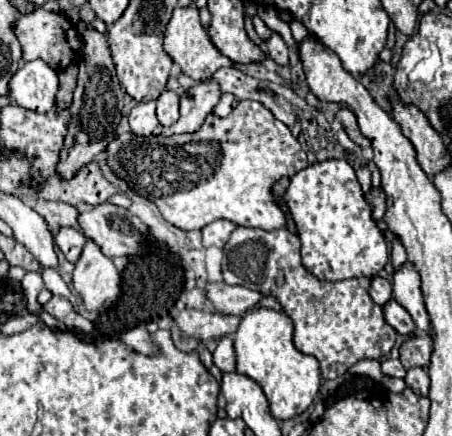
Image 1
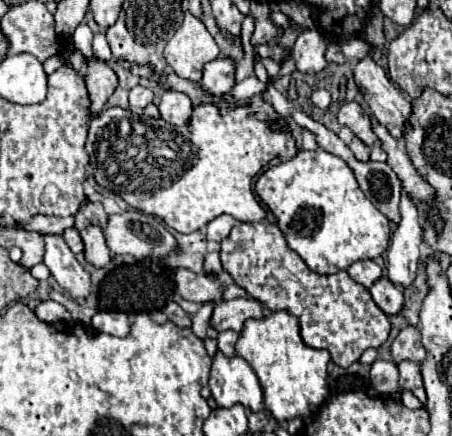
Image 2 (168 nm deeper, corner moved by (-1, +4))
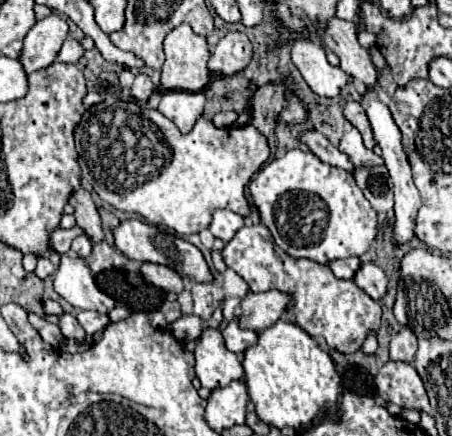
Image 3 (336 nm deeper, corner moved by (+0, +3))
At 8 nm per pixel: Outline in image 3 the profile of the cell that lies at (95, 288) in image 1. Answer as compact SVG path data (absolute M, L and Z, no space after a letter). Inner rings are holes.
M80 189L70 197L70 203L76 209L74 211L76 225L84 231L84 235L88 239L92 239L92 243L100 243L104 239L104 233L102 233L102 225L100 225L100 215L96 211L96 205L94 205L90 193Z

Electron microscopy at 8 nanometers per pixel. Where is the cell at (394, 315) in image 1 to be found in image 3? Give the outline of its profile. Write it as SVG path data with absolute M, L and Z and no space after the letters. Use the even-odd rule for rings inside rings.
M362 263L362 267L354 275L354 283L366 295L370 295L374 301L380 301L386 295L386 291L388 291L388 279L386 279L386 275L374 263Z

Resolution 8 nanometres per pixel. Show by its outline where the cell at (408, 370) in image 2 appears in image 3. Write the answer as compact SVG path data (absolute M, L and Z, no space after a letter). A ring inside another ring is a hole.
M388 361L376 375L376 389L380 397L396 403L402 409L416 409L430 413L428 395L418 371L412 363Z

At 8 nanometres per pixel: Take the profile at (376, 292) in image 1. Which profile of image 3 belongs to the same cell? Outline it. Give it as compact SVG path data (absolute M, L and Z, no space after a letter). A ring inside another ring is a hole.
M348 257L348 259L336 259L332 263L328 263L328 267L332 269L332 273L338 279L352 279L352 275L356 275L356 271L360 269L360 257Z

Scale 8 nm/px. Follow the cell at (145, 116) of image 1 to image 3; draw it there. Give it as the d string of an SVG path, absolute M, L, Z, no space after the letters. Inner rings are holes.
M142 73L136 75L134 85L132 85L132 89L130 89L132 97L134 97L138 103L146 103L152 91L154 91L154 85L152 85L150 77L148 77L148 75L142 75Z

